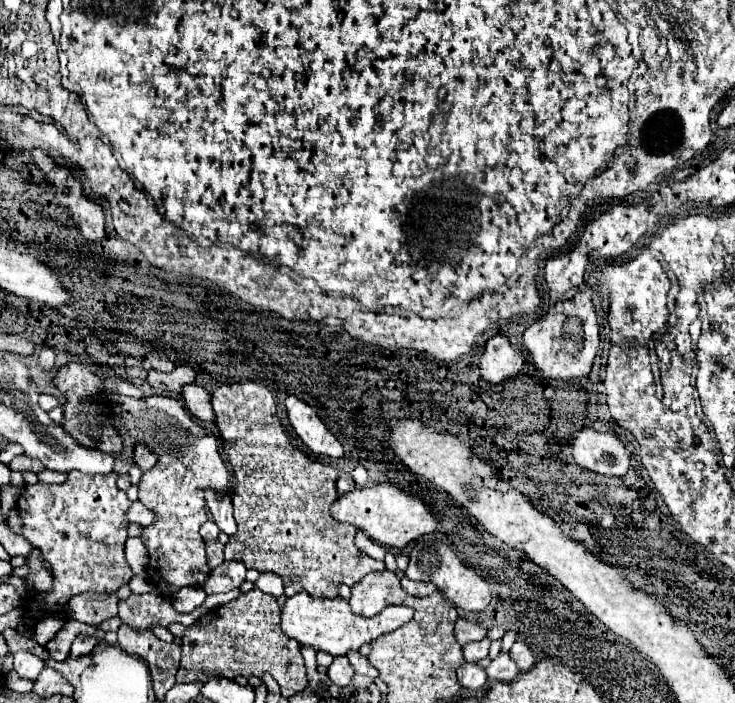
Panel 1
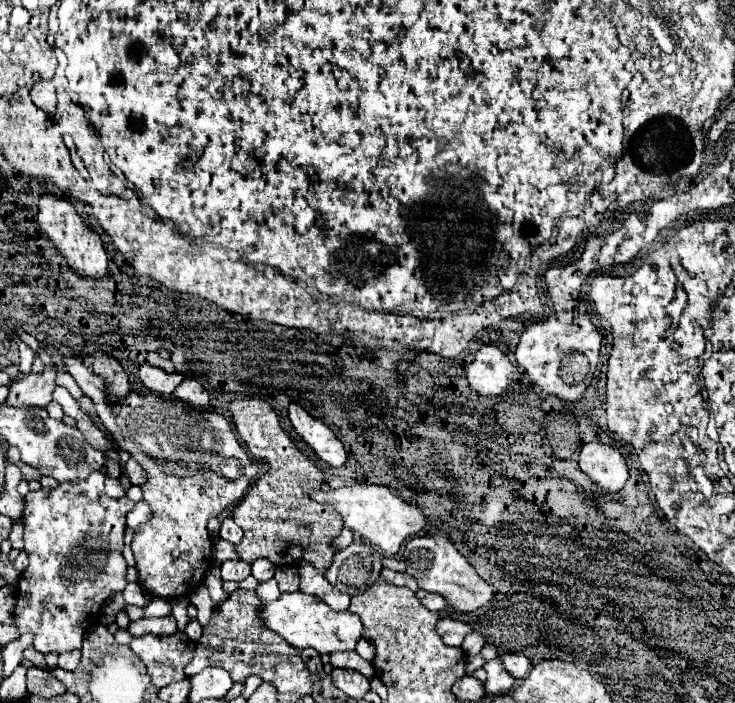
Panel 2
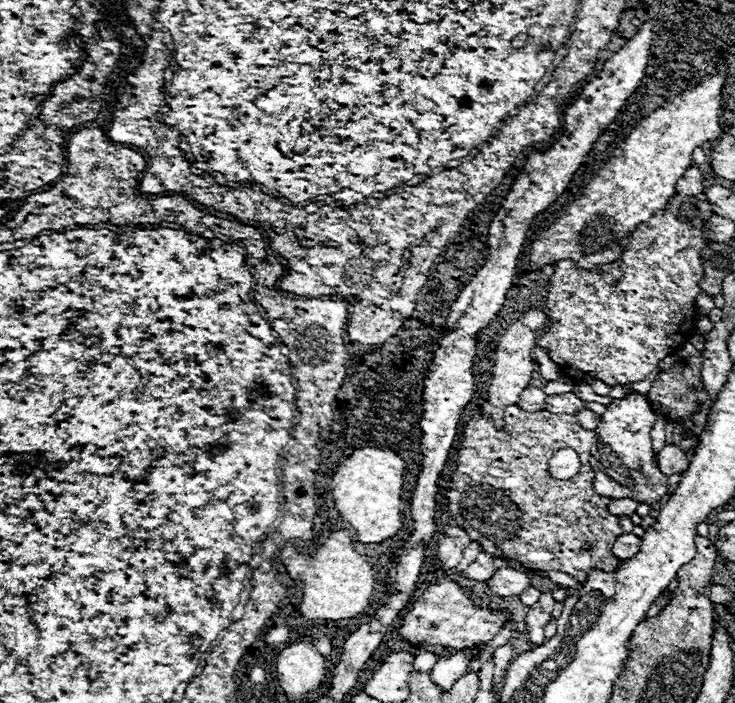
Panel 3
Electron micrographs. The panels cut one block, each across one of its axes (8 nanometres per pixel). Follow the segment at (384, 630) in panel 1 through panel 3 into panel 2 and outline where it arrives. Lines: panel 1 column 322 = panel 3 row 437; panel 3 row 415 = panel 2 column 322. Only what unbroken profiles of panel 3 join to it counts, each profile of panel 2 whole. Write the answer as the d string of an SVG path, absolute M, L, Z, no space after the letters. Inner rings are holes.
M300 590L296 592L282 592L278 600L264 604L258 610L258 620L278 636L282 636L290 646L296 650L304 648L316 648L320 654L332 654L332 652L344 652L354 650L356 642L362 636L362 622L352 612L336 612L324 602L316 602L314 596L304 594Z

